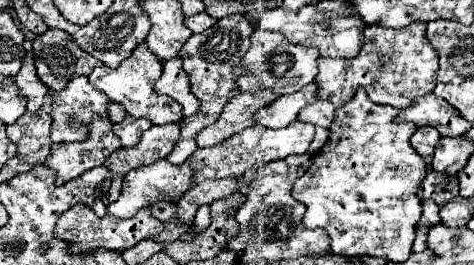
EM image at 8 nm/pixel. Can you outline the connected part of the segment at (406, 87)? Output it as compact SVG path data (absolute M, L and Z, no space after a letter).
M410 24L410 28L394 30L382 26L368 26L364 30L366 42L356 58L318 58L318 98L330 100L336 108L352 100L358 88L364 88L376 104L388 104L404 110L416 98L430 94L436 86L438 54L426 40L426 24Z

